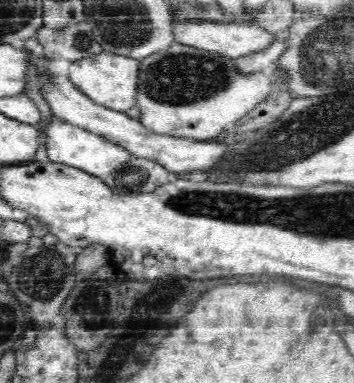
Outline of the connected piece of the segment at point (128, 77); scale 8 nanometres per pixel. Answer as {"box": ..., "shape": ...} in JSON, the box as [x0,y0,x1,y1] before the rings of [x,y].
{"box":[69,51,141,111],"shape":[[[101,51],[70,65],[69,79],[85,94],[102,106],[117,111],[129,111],[137,106],[141,60]]]}

